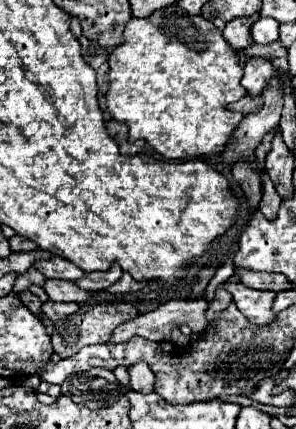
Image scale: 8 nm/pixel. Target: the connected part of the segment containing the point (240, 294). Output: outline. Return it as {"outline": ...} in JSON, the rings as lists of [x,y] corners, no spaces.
{"outline":[[[225,282],[223,288],[233,296],[233,302],[251,324],[263,326],[275,318],[275,314],[271,314],[275,292],[251,290],[241,282]]]}

